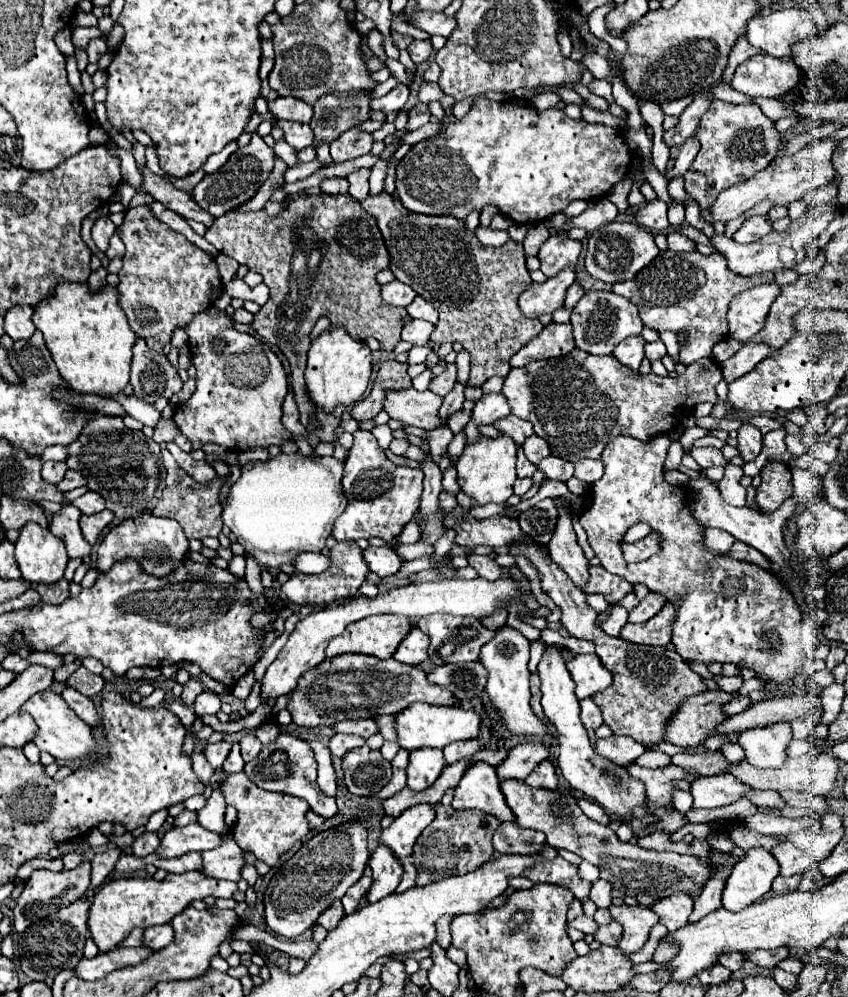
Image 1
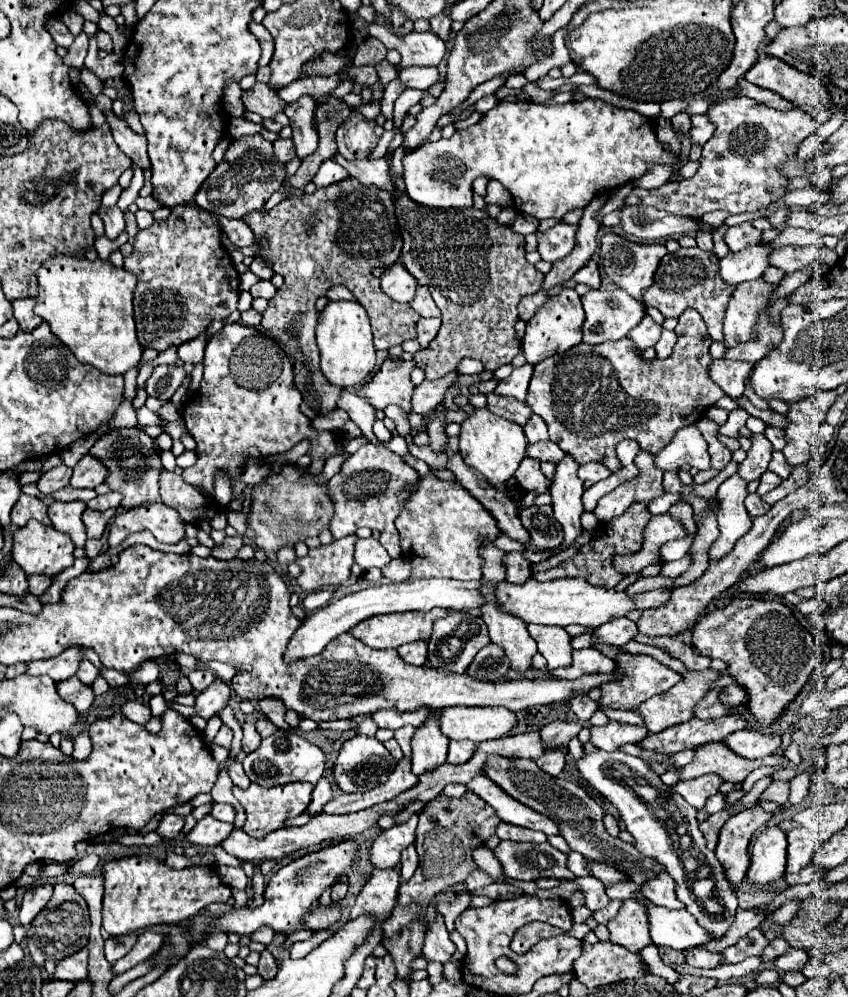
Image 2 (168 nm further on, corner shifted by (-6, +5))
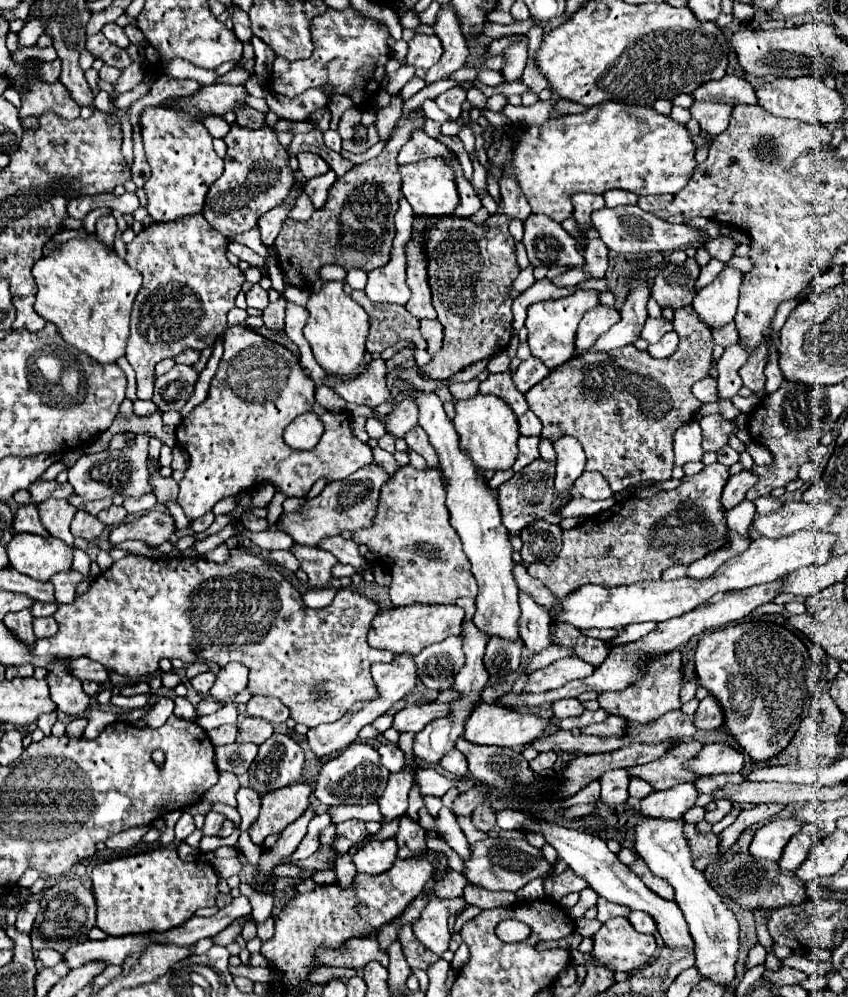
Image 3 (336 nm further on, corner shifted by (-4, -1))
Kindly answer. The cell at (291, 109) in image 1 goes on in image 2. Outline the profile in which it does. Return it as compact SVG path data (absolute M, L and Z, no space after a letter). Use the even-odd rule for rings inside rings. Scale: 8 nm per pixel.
M256 82L250 90L242 92L242 104L248 112L256 112L264 120L274 118L286 106L286 102L280 100L276 96L276 92L272 88L268 88L266 84L262 84L262 82Z

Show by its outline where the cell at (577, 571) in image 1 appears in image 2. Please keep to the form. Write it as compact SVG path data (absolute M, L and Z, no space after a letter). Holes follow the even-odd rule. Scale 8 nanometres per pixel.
M566 454L556 464L556 472L554 472L552 486L550 486L550 494L554 500L552 504L554 516L564 528L566 548L570 548L574 544L574 538L582 532L580 516L584 512L584 506L582 506L584 486L582 486L582 480L576 476L578 466L580 464L570 454Z

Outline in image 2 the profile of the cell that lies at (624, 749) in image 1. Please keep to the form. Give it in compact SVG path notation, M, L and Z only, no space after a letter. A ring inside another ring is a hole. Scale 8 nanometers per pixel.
M610 720L606 726L590 728L590 742L606 752L614 752L618 750L618 746L628 742L632 744L640 742L644 736L648 736L648 730L644 726L634 726L634 724L614 722L614 720Z

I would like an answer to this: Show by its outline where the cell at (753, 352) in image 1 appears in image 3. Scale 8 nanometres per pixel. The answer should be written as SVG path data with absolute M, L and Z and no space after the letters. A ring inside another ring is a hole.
M706 376L702 380L698 380L692 386L692 394L700 400L700 402L716 402L718 400L718 382L712 376Z

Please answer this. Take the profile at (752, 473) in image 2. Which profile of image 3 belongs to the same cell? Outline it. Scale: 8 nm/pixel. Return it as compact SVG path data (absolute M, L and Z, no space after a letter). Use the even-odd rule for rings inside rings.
M742 470L734 476L730 476L724 492L722 492L722 508L730 510L734 508L738 502L744 500L746 492L758 482L758 476L752 470Z

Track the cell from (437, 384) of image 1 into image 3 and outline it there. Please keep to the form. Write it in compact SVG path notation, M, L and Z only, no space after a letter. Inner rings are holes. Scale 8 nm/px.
M412 398L402 400L388 416L386 430L394 434L396 438L402 438L408 430L412 430L418 424L418 402Z

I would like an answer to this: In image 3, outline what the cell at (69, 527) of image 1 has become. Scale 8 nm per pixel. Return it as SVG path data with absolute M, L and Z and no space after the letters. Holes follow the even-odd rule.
M44 500L40 506L40 520L50 532L50 536L64 540L68 546L74 544L74 536L70 532L70 522L74 520L76 508L70 506L66 500Z

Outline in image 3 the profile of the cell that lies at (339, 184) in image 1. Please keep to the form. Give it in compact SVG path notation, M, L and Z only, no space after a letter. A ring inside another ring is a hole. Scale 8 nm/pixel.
M330 170L330 172L320 174L320 176L314 176L314 178L310 178L310 180L306 182L304 192L310 196L314 208L322 208L322 204L326 202L328 190L330 190L330 186L334 184L336 178L338 178L338 176L334 174L334 170Z

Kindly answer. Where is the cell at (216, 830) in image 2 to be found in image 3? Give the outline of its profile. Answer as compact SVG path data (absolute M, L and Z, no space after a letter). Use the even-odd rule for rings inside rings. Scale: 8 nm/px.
M214 812L206 814L206 824L204 824L204 828L202 828L202 834L204 834L204 836L218 836L224 818L226 818L226 816L214 814Z

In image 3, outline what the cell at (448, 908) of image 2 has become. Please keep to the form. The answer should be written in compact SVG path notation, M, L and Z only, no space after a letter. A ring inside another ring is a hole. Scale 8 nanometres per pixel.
M452 870L450 876L446 876L446 880L442 880L442 884L438 884L436 896L442 898L442 900L458 898L458 896L462 896L466 884L468 884L468 880L466 880L462 874L458 874L458 872Z

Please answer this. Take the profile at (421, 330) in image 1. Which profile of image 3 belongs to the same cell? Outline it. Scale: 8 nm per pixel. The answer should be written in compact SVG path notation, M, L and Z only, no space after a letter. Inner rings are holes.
M420 320L420 332L428 342L426 352L436 354L442 346L442 324L438 320Z

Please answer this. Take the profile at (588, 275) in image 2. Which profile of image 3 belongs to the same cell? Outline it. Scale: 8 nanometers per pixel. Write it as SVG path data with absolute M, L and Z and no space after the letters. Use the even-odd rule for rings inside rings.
M590 240L584 248L584 266L582 270L594 280L602 280L608 268L608 248L602 240Z

